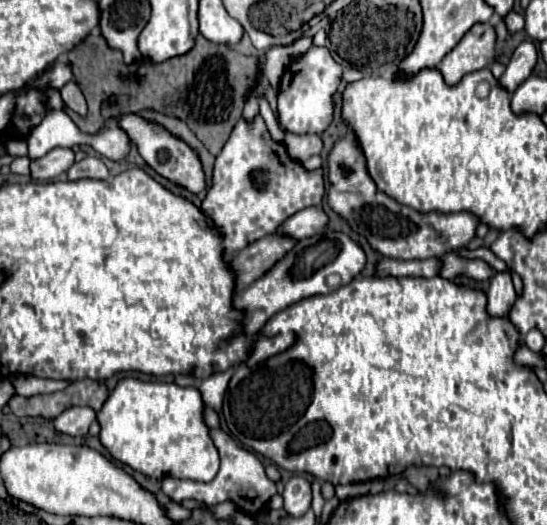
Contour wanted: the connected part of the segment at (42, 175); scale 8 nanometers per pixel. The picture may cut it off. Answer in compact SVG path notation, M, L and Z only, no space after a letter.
M54 148L42 158L30 160L30 178L32 180L52 180L66 172L74 164L74 152L70 148Z

